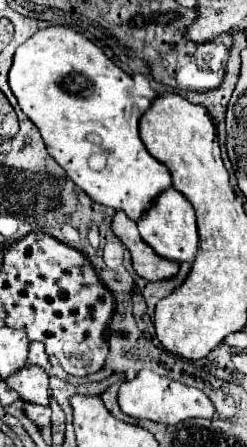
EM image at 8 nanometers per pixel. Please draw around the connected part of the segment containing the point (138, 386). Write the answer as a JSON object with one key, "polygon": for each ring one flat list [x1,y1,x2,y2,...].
{"polygon":[[141,370,131,382,123,382,117,394,117,402,123,414,137,420,151,420,167,426,175,426,187,418,211,418,215,408,203,390,185,386,167,376,159,376,151,370]]}

